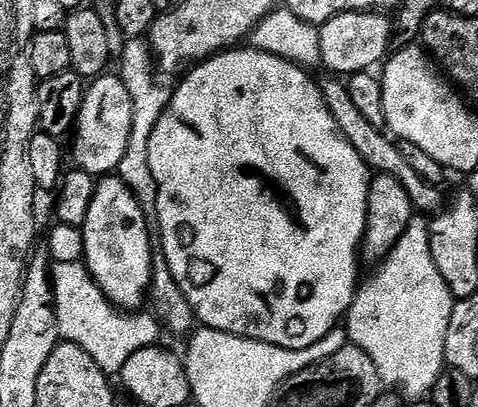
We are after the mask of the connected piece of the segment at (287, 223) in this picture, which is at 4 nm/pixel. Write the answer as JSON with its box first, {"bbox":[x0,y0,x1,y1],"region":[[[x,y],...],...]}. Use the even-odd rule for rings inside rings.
{"bbox":[149,46,371,350],"region":[[[234,46],[226,51],[218,52],[216,56],[210,56],[207,60],[200,61],[200,63],[190,67],[186,72],[189,73],[186,74],[185,81],[178,88],[174,87],[172,89],[169,97],[169,105],[163,110],[163,114],[151,134],[151,146],[149,147],[151,174],[155,174],[155,182],[157,183],[155,207],[157,207],[157,224],[161,227],[161,244],[159,240],[160,251],[161,248],[165,251],[162,252],[163,258],[171,266],[171,274],[175,274],[175,282],[179,282],[179,290],[183,290],[187,302],[191,302],[194,317],[204,327],[214,328],[227,334],[242,336],[248,340],[258,340],[259,342],[267,342],[275,346],[283,346],[291,350],[303,350],[307,346],[319,342],[329,331],[338,327],[339,321],[348,313],[350,306],[353,304],[353,298],[357,294],[359,287],[357,264],[359,265],[359,249],[365,239],[367,190],[369,189],[369,181],[371,179],[371,169],[365,165],[363,158],[359,158],[359,154],[355,154],[355,146],[351,146],[351,142],[347,142],[347,138],[343,138],[343,134],[339,130],[335,118],[331,118],[331,110],[327,110],[327,102],[323,102],[320,83],[316,79],[313,81],[309,77],[312,75],[306,69],[300,68],[298,64],[292,64],[283,58],[275,58],[275,54],[263,54],[263,50],[252,46]]]}

